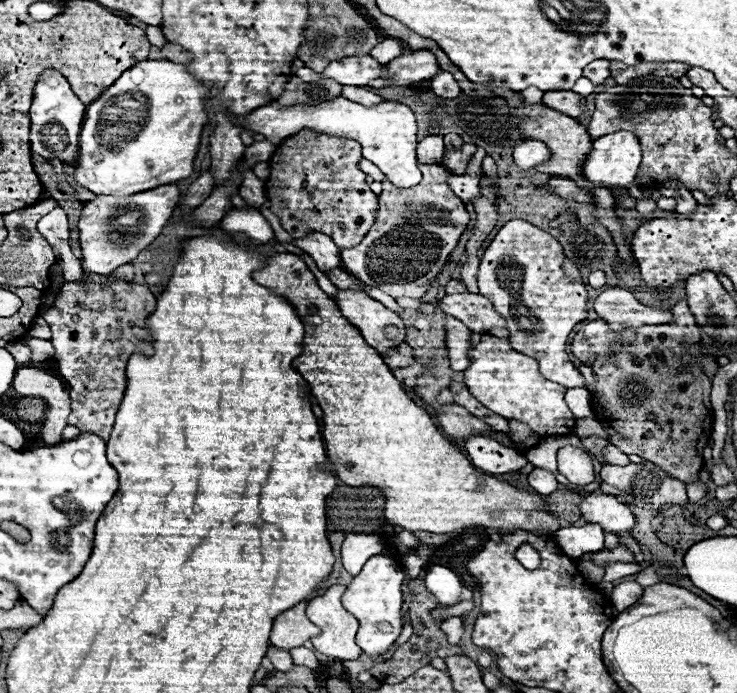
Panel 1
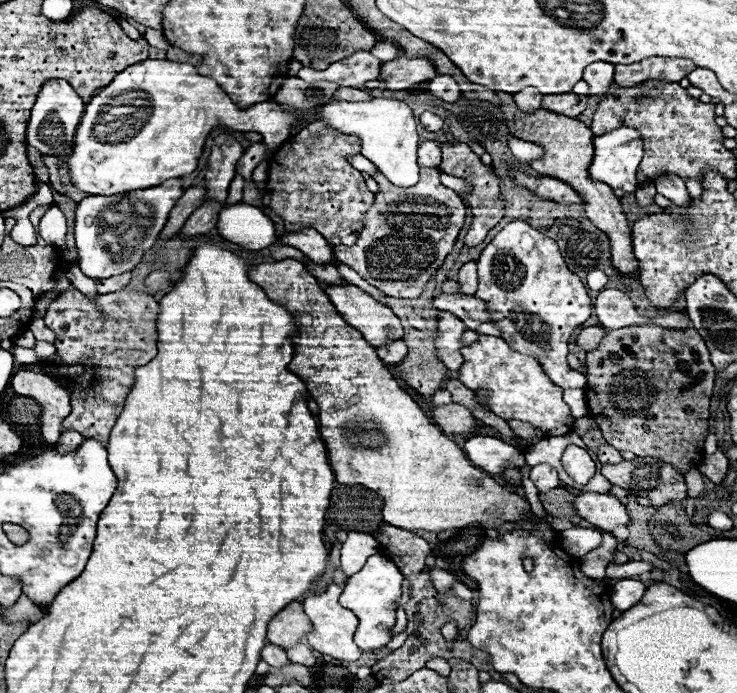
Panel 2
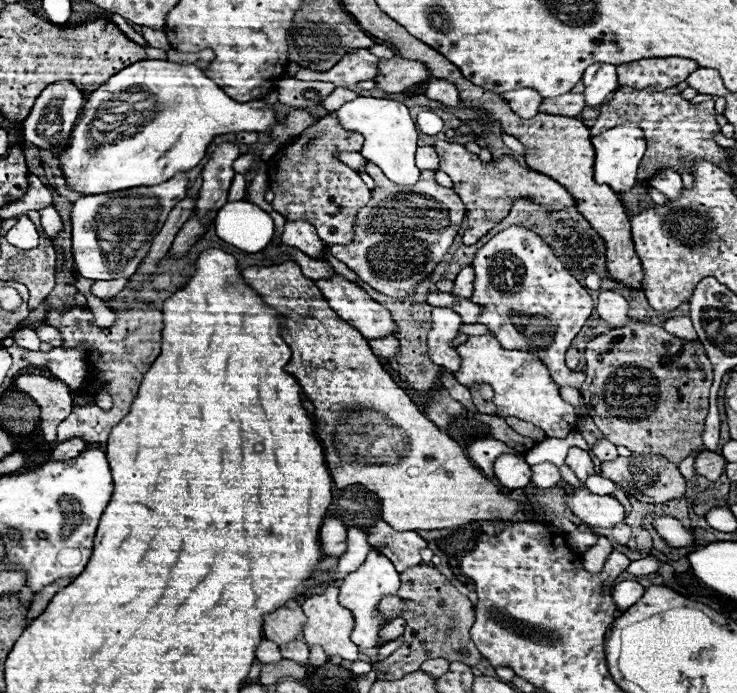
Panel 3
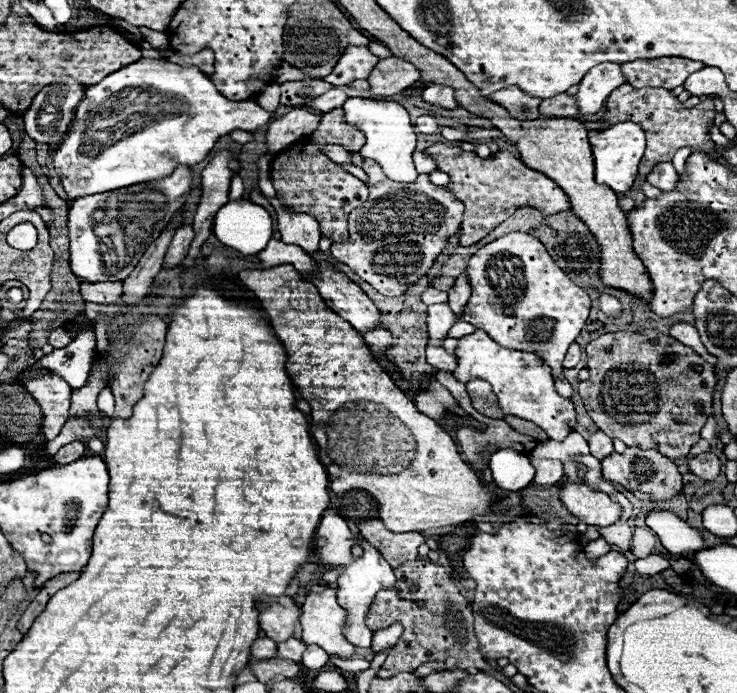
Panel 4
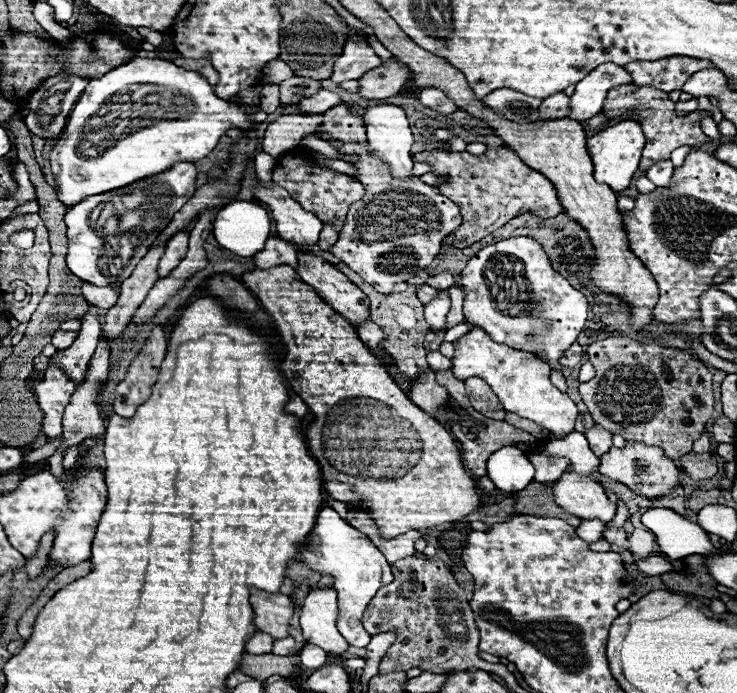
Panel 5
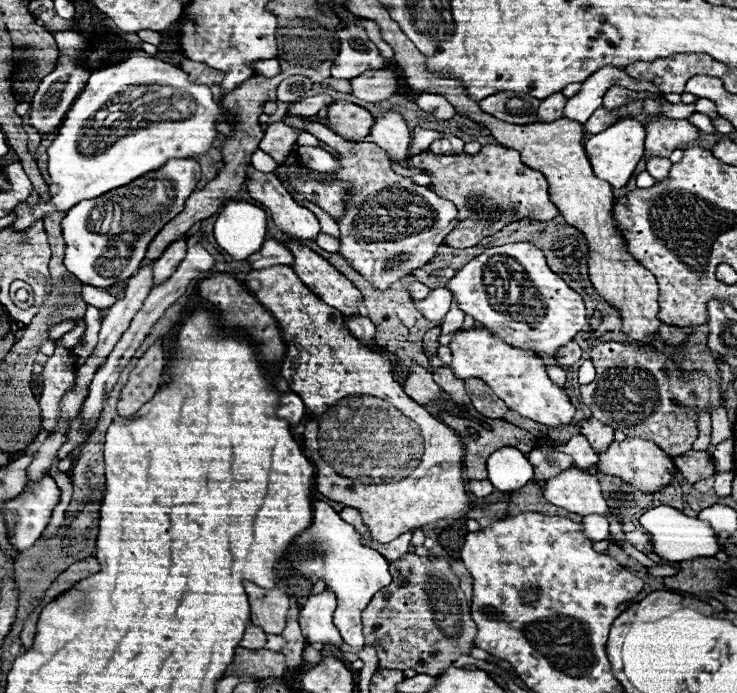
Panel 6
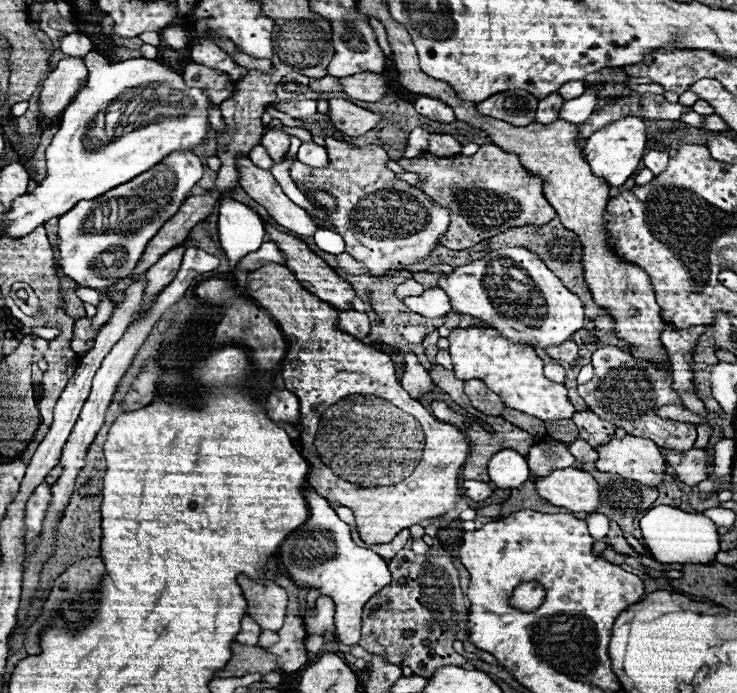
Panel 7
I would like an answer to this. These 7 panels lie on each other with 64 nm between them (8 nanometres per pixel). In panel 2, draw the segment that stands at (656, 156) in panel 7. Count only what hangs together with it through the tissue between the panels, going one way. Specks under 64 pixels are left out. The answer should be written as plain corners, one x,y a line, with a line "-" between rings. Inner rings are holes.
662,176
662,180
656,180
656,192
672,200
676,206
686,208
690,206
690,194
684,186
684,180
678,176

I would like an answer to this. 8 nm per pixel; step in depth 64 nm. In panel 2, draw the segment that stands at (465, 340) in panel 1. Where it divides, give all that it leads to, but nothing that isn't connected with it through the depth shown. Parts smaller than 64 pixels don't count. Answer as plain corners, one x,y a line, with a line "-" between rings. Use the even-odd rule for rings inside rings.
440,312
438,314
436,348
438,348
440,360
452,372
458,372
462,368
462,364
464,364
464,358
460,354
460,348
464,346
462,344
462,334
464,332
466,332
466,326
454,314
450,314
450,312

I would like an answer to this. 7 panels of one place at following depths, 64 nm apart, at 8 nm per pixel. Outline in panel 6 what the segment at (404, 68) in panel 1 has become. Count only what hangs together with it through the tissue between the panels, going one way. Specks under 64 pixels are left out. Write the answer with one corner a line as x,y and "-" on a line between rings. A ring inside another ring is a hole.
390,66
380,70
368,70
352,80
352,94
364,102
380,102
396,94
398,72

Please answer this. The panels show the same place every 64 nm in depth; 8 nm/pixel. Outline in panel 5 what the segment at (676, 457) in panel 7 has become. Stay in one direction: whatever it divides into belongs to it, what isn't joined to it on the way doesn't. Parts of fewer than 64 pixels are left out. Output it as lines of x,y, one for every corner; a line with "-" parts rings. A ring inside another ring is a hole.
691,451
680,458
680,464
682,464
682,470
694,480
708,480
718,472
717,458
711,452
698,454

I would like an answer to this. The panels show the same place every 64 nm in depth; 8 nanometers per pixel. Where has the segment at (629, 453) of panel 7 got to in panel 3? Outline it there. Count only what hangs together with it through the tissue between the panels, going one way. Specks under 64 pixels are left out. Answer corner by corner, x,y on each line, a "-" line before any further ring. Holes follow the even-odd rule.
632,454
628,458
620,456
614,462
602,462
602,476
620,484
630,496
634,496
644,504
664,504
674,498
684,498
686,494
686,480
678,472
678,466
658,454
650,454
650,456

